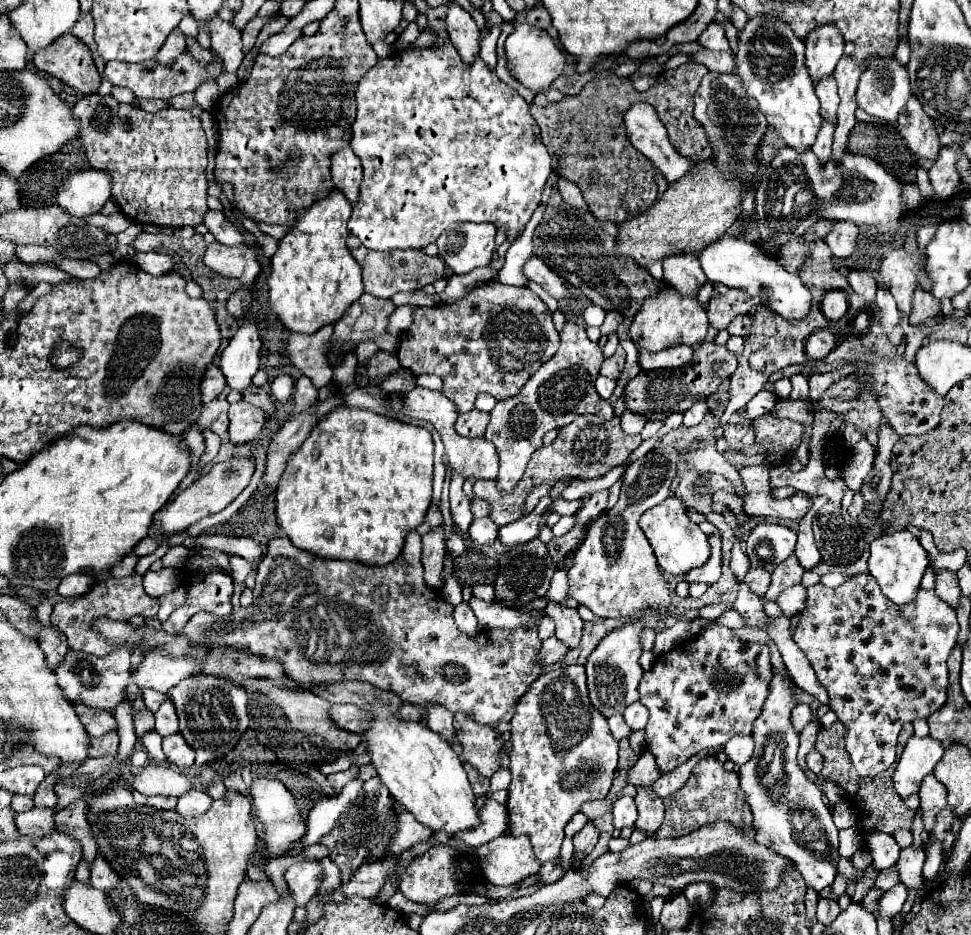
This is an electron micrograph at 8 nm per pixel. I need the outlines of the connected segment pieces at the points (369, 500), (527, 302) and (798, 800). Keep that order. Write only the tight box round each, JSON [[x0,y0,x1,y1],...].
[[276,405,434,565],[398,279,560,413],[738,671,838,891]]

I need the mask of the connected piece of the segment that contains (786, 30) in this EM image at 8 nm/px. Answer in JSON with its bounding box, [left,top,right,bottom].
[736,15,820,151]

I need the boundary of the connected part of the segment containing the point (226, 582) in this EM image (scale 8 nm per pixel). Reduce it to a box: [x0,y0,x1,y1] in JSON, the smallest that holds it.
[164,573,234,633]

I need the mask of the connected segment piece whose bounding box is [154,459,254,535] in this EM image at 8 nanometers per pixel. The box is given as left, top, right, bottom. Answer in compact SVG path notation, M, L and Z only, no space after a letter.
M230 459L230 461L214 465L208 475L200 477L188 489L180 491L174 501L170 501L166 507L162 507L154 515L154 527L162 535L174 535L174 533L186 531L188 527L196 525L200 519L226 509L248 487L252 473L254 473L254 463L250 459Z

